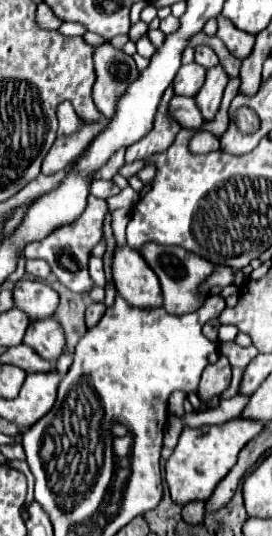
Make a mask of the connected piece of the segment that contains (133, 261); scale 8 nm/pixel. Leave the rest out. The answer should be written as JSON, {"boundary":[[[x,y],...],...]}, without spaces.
{"boundary":[[[115,247],[111,273],[117,293],[135,307],[161,307],[159,279],[143,259],[143,255],[131,247]]]}

